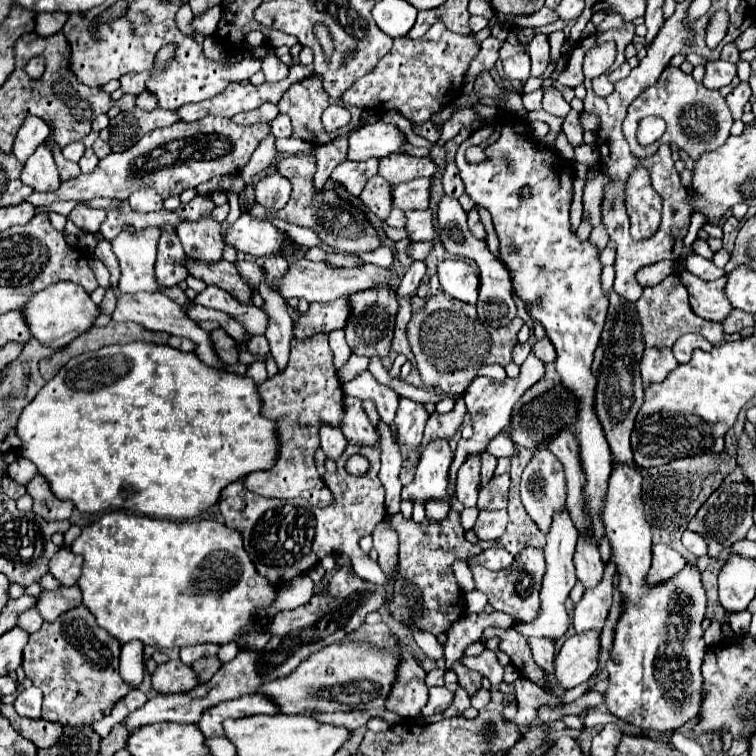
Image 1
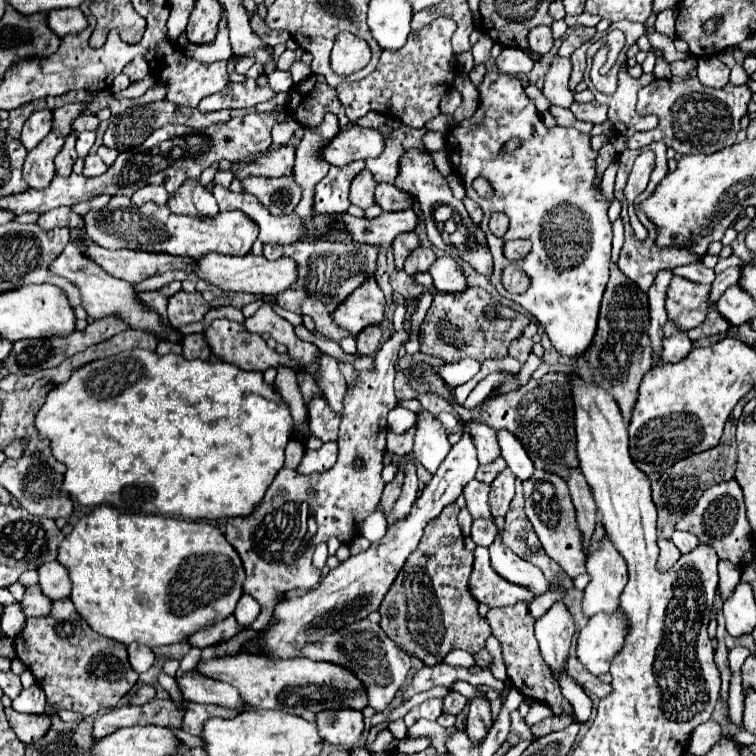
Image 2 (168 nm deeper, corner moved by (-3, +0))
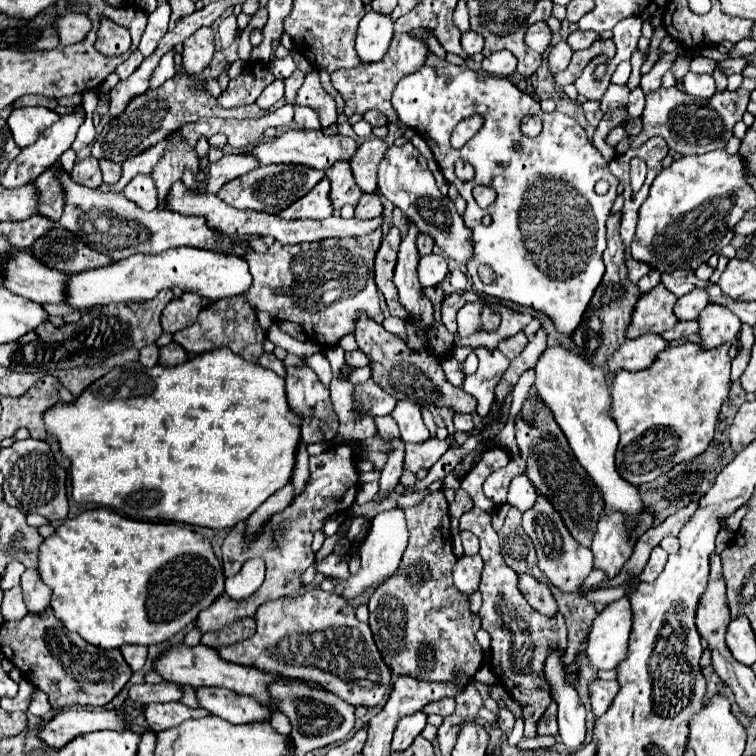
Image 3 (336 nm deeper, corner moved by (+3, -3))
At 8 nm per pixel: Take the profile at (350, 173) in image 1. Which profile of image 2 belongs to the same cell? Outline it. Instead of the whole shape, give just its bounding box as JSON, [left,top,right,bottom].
[314,161,364,213]

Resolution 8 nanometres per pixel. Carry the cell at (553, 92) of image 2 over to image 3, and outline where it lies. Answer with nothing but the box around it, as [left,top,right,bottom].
[548,40,574,72]

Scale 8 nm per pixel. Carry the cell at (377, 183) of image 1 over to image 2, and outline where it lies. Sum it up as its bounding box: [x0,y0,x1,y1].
[350,169,376,209]

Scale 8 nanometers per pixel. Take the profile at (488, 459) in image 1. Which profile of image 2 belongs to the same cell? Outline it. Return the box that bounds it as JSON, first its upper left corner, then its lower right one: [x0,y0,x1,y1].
[470,421,500,465]

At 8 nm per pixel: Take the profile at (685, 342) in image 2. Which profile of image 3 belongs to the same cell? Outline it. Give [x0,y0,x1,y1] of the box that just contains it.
[608,334,668,372]

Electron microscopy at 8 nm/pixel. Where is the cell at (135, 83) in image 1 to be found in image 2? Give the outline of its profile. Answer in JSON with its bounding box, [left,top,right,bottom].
[124,57,148,81]

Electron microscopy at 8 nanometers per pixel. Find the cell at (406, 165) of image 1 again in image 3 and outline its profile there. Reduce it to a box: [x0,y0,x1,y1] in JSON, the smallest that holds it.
[350,138,388,192]

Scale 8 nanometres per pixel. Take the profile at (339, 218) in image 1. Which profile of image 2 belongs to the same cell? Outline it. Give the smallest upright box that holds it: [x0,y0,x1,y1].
[235,145,296,180]

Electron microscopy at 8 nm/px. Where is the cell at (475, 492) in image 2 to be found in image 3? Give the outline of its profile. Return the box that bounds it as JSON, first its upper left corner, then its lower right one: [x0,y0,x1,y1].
[460,508,566,736]

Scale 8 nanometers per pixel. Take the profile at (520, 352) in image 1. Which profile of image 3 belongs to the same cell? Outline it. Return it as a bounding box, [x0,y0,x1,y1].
[498,332,528,360]

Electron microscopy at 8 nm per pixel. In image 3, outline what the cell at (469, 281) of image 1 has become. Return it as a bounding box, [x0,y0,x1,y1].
[420,254,448,286]

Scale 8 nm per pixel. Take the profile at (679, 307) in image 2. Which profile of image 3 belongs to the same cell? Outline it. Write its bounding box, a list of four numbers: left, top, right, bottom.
[626,284,678,338]

